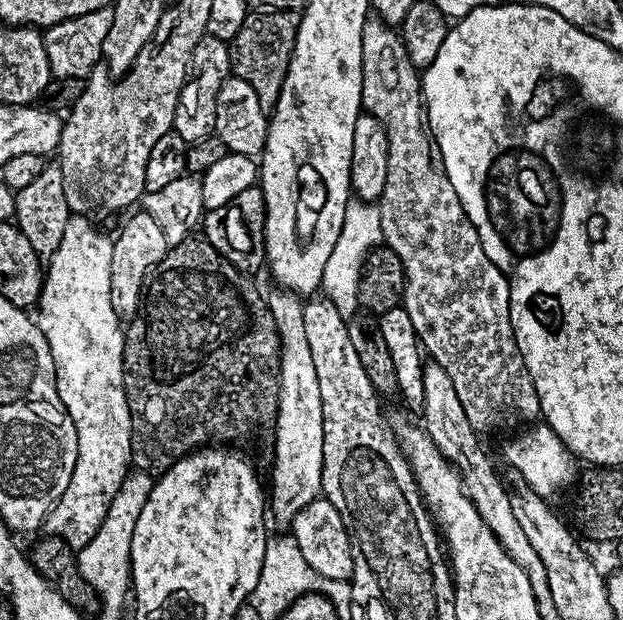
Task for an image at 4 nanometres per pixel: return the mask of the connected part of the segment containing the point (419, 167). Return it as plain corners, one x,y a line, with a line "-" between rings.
377,16
367,17
362,33
362,109
380,120
388,136
388,180
384,180
384,192
376,205
385,245
390,246
404,264
406,291
402,306
408,316
412,316
412,328
416,328
421,349
430,352
432,360
448,372
468,423
477,432
533,423
540,414
540,400
514,339
507,275
488,260
484,244
480,244
480,236
472,220
468,220
444,164
436,157
436,147
424,117
422,80
408,56
401,33

